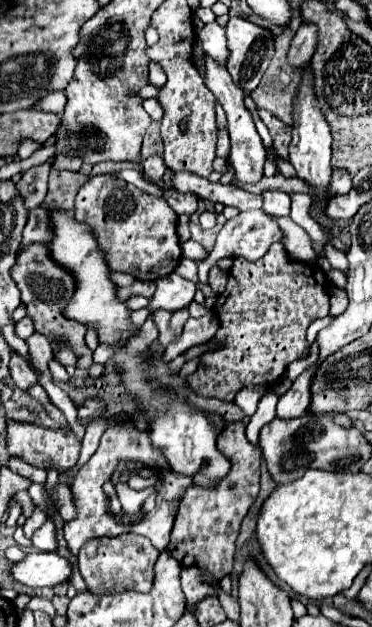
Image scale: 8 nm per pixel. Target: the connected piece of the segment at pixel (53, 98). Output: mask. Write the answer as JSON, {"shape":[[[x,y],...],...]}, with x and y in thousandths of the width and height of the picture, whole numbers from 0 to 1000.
{"shape":[[[137,147],[121,159],[110,159],[94,172],[105,175],[121,175],[121,179],[148,179],[148,182],[164,182],[169,172],[175,172],[175,150],[169,147]]]}

